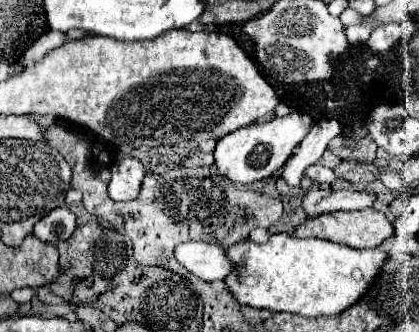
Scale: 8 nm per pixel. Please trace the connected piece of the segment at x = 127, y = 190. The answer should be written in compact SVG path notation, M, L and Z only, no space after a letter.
M123 159L111 167L109 197L113 201L131 201L137 199L141 181L145 177L145 167L137 159Z

